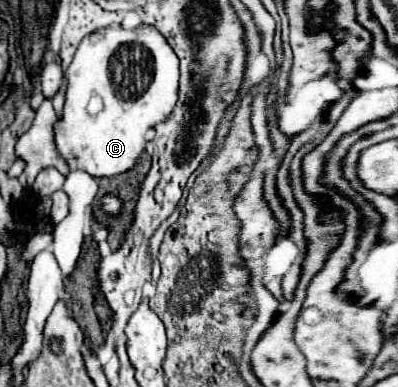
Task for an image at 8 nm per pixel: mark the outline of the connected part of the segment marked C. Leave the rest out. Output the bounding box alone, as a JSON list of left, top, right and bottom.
[54,25,178,177]

